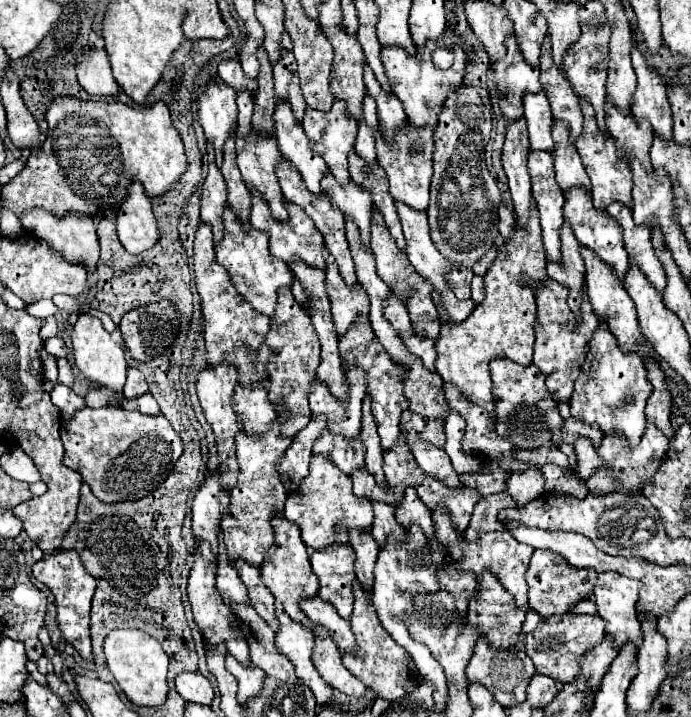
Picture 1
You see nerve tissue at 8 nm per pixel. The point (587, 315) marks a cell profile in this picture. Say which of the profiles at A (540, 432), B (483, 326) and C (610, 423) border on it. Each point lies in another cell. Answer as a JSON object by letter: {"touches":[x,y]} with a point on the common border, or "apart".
{"A":{"touches":[545,381]},"B":{"touches":[534,324]},"C":{"touches":[584,359]}}

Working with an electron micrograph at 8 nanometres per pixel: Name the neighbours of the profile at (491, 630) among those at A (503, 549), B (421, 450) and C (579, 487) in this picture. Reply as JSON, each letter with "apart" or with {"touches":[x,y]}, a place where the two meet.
{"A":{"touches":[504,588]},"B":"apart","C":"apart"}

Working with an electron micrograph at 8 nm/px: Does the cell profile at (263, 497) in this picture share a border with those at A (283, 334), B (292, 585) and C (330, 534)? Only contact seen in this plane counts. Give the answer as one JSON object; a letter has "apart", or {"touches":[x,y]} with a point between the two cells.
{"A":{"touches":[279,431]},"B":{"touches":[273,534]},"C":{"touches":[285,501]}}

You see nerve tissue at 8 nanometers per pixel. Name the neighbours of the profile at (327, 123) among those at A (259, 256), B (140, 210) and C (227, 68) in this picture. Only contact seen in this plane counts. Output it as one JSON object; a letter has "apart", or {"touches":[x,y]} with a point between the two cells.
{"A":"apart","B":"apart","C":"apart"}

